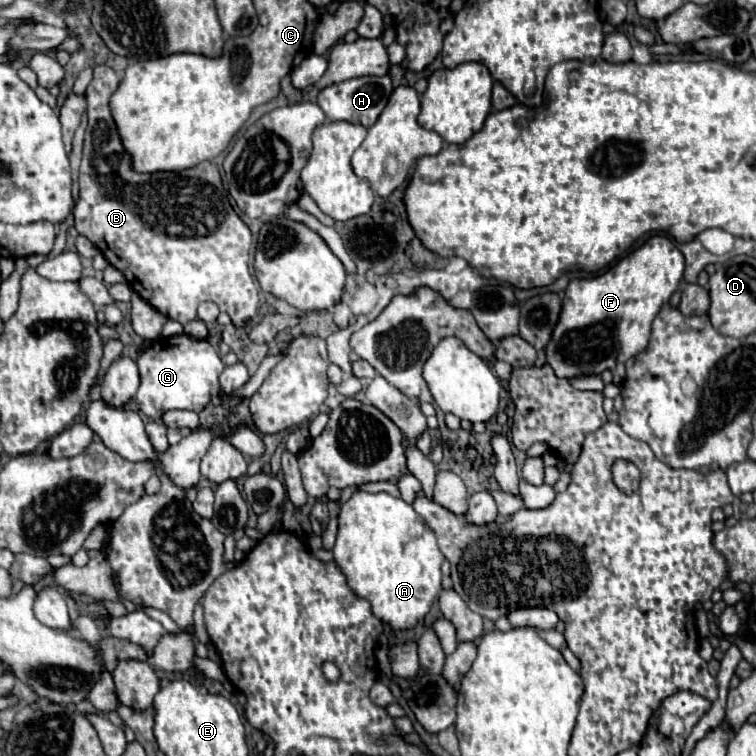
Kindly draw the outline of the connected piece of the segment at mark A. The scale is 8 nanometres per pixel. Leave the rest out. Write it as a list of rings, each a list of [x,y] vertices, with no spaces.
[[[357,490],[347,502],[343,502],[333,556],[337,566],[345,572],[349,588],[357,596],[369,600],[373,614],[381,622],[391,624],[395,630],[413,628],[419,622],[419,618],[423,618],[431,610],[431,604],[441,592],[443,554],[437,546],[435,532],[429,530],[427,522],[413,510],[411,504],[387,492],[371,494],[371,492]]]

